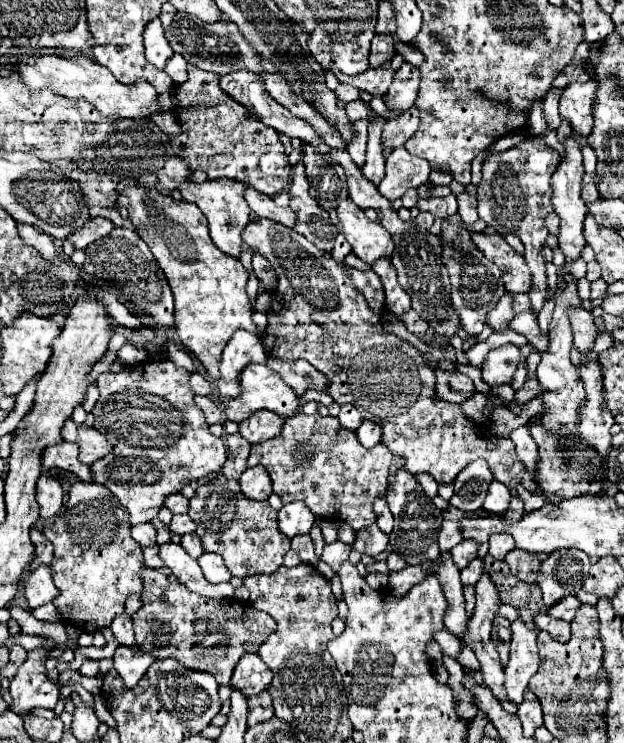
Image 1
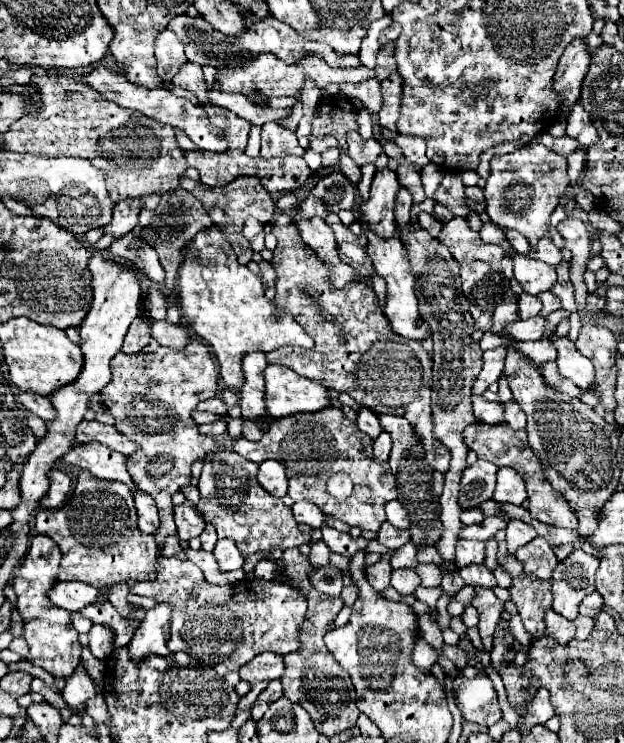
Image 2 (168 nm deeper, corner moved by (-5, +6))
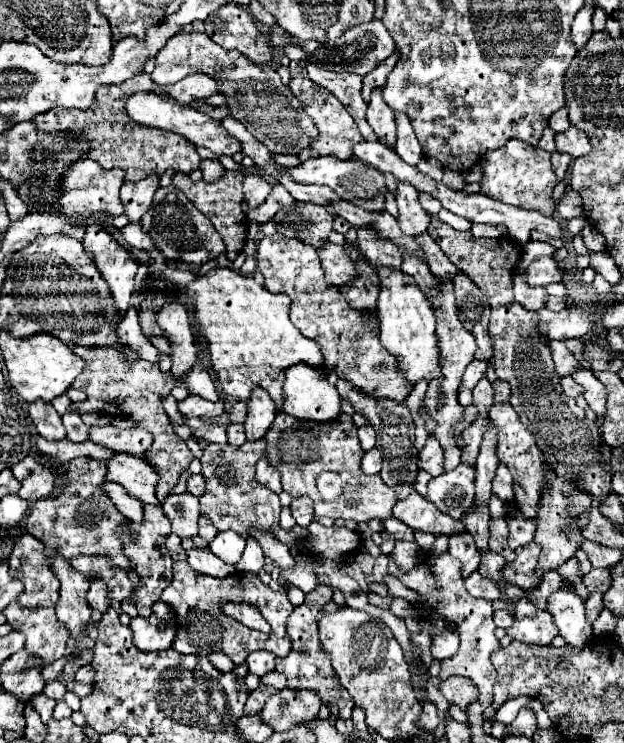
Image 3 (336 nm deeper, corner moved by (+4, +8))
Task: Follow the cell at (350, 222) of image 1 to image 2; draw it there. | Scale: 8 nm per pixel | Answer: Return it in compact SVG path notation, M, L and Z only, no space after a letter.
M363 226L363 232L365 236L369 238L369 244L367 244L367 254L371 256L373 260L373 266L377 270L377 274L385 280L387 284L387 298L385 298L385 316L389 318L389 324L391 324L391 330L403 338L409 338L409 340L417 340L417 342L423 342L425 338L431 336L431 330L429 330L429 324L425 320L421 320L421 314L419 314L419 308L417 308L417 296L415 296L415 272L411 270L409 266L409 258L407 258L407 250L403 250L403 244L399 242L397 236L389 238L389 240L383 240L379 238L375 232L371 232L367 226Z

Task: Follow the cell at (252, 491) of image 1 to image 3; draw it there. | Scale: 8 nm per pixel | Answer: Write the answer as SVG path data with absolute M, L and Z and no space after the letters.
M266 458L258 460L258 464L256 464L256 482L262 484L262 486L266 486L268 490L272 490L272 492L276 492L276 494L282 492L280 474L278 474L278 470L274 470L274 468L268 464Z

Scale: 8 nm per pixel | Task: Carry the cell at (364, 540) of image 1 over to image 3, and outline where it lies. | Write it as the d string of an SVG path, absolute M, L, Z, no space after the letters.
M396 518L382 520L382 532L394 536L396 540L414 540L414 530Z

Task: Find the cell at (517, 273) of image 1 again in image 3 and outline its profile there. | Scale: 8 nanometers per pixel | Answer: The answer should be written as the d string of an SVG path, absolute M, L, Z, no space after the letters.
M540 256L524 270L522 276L524 276L524 282L528 286L546 286L546 284L552 284L552 282L560 282L562 270L558 268L554 258Z

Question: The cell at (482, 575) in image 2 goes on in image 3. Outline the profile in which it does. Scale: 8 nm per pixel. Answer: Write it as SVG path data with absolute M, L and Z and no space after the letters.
M474 572L466 578L466 590L474 598L486 598L486 600L498 600L500 598L498 586L492 580L484 578L480 572Z

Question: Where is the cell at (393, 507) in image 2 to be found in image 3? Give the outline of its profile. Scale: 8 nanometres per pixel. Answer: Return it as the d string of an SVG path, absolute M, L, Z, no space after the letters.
M412 492L406 500L398 500L396 506L392 508L392 516L398 518L400 522L408 524L414 530L430 532L434 536L438 536L438 534L452 536L452 534L458 534L464 530L462 520L454 520L454 518L446 516L418 492Z

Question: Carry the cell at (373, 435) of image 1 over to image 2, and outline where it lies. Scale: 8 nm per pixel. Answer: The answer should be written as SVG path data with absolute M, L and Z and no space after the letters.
M381 432L379 438L373 440L373 458L375 458L375 462L387 462L389 452L391 452L391 438L389 438L389 434Z

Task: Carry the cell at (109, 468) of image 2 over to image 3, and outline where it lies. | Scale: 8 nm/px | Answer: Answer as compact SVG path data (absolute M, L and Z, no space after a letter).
M114 454L106 460L106 480L118 482L132 492L142 502L158 504L154 486L158 484L158 474L146 464L146 460L132 454Z

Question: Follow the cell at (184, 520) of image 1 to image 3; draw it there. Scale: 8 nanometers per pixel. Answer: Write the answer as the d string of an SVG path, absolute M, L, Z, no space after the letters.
M188 492L170 494L164 500L162 510L172 524L172 532L178 534L180 538L192 538L194 534L198 534L198 518L200 518L198 498L190 496Z

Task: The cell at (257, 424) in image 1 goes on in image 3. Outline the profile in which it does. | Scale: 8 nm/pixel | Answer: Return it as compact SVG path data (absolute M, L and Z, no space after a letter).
M230 424L226 428L226 432L228 432L228 442L232 446L242 446L246 442L246 434L244 434L244 426L242 424Z

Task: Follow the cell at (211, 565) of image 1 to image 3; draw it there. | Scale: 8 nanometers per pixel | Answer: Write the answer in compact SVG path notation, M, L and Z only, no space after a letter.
M232 530L218 532L218 536L208 544L208 548L226 564L236 564L244 552L244 538L240 538Z

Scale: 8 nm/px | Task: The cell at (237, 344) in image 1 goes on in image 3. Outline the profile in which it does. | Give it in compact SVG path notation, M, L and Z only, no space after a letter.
M252 388L250 398L246 400L246 406L248 406L248 414L244 422L246 438L260 440L276 416L276 404L264 388Z

